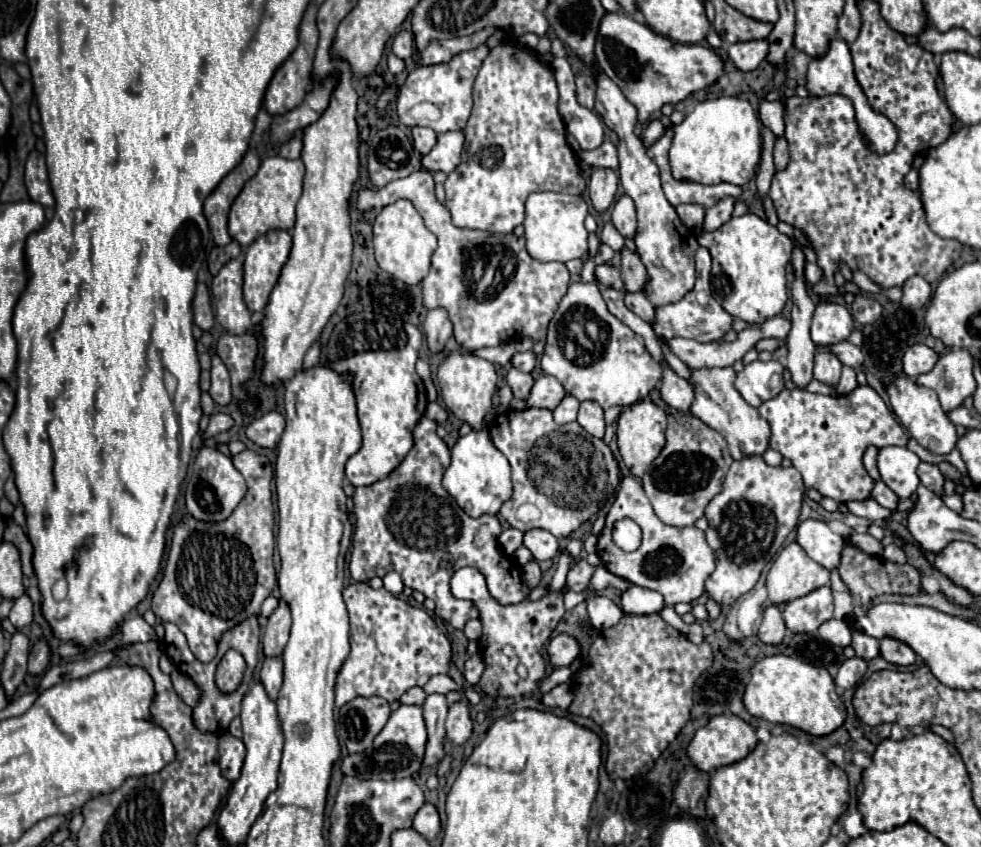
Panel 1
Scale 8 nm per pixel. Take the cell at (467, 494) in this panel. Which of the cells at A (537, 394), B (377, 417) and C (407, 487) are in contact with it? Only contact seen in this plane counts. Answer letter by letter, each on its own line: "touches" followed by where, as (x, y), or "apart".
A: apart
B: apart
C: touches (454, 498)

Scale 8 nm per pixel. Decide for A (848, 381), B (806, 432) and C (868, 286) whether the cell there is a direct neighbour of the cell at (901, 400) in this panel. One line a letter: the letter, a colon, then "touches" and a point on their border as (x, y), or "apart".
A: apart
B: touches (900, 423)
C: apart

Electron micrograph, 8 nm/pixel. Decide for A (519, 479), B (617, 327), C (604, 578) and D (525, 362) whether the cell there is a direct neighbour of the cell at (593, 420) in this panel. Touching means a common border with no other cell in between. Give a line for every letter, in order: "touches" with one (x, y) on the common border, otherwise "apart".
A: touches (587, 432)
B: touches (595, 401)
C: apart
D: apart

